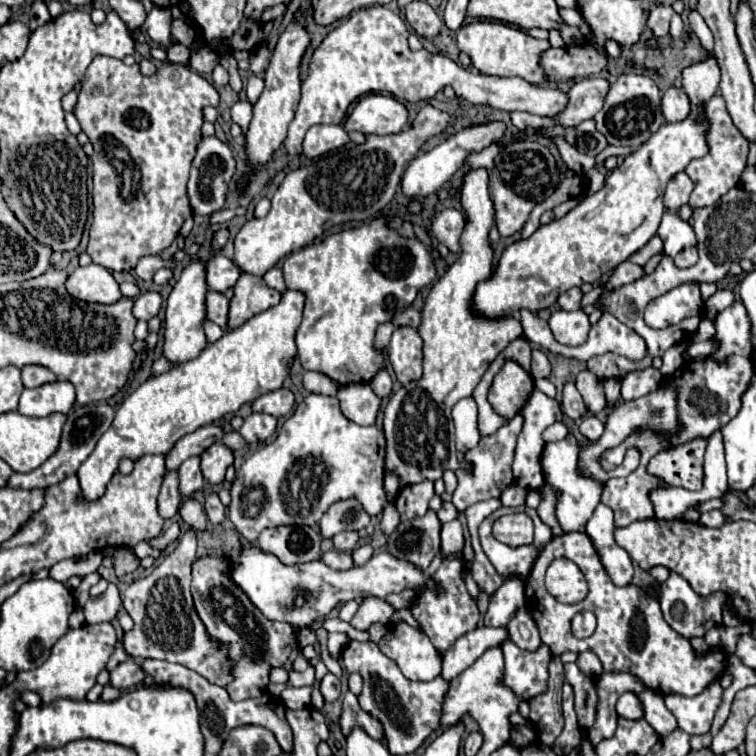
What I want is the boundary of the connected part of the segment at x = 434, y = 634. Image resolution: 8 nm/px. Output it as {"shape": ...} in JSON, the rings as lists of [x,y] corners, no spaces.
{"shape":[[[461,559],[443,561],[441,567],[437,569],[437,573],[433,575],[435,589],[427,589],[427,591],[419,593],[411,605],[411,613],[417,619],[421,631],[431,639],[431,643],[435,645],[435,649],[439,653],[445,653],[461,635],[475,629],[477,621],[479,621],[477,603],[467,593],[461,573],[463,573]]]}

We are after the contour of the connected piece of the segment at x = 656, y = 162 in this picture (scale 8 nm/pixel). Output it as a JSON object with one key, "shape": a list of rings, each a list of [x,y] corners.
{"shape":[[[699,105],[689,113],[687,119],[679,123],[661,125],[659,131],[655,131],[635,153],[625,157],[625,161],[607,175],[603,189],[581,199],[581,203],[577,203],[565,217],[541,225],[529,239],[521,239],[509,245],[503,251],[493,277],[477,285],[473,297],[473,309],[487,317],[511,315],[513,311],[519,309],[529,309],[537,313],[539,309],[555,303],[561,291],[567,291],[575,285],[581,287],[583,283],[597,283],[603,275],[607,275],[619,263],[627,261],[635,251],[639,251],[657,233],[657,227],[665,213],[663,191],[669,179],[679,171],[683,171],[691,159],[699,159],[709,151],[707,145],[709,121],[705,119],[703,113],[705,113],[703,105]]]}

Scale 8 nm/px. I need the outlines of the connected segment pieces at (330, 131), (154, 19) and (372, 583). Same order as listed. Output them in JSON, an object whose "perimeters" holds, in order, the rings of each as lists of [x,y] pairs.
{"perimeters":[[[[313,125],[303,139],[303,153],[307,157],[319,157],[327,151],[339,149],[349,141],[343,125]]],[[[153,7],[153,11],[147,15],[145,23],[143,23],[143,31],[159,45],[169,45],[171,39],[171,11],[165,7]]],[[[259,547],[241,549],[237,563],[231,565],[231,577],[235,585],[241,585],[253,605],[265,613],[271,621],[289,621],[293,627],[309,627],[313,621],[321,621],[333,607],[349,599],[363,597],[387,597],[391,593],[401,593],[405,589],[417,589],[419,585],[433,587],[433,579],[425,579],[423,571],[407,561],[401,561],[387,551],[377,553],[363,567],[353,567],[347,571],[335,571],[321,561],[311,561],[309,565],[281,565],[277,557],[263,553]]]]}

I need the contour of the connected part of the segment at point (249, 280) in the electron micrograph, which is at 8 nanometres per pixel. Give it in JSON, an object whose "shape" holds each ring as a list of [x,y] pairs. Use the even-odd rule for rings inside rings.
{"shape":[[[241,273],[233,289],[235,293],[233,299],[229,301],[229,319],[227,319],[229,329],[241,327],[253,315],[277,305],[277,301],[281,299],[281,293],[273,293],[273,289],[269,289],[261,281],[261,277],[249,273]]]}

